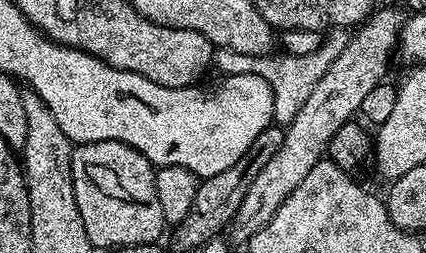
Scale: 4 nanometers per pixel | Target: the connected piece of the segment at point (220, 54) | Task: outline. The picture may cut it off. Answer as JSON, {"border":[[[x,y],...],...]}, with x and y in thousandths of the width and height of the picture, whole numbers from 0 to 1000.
{"border":[[[796,111],[784,123],[786,150],[761,146],[749,170],[749,186],[723,217],[683,217],[667,209],[664,229],[648,221],[580,221],[575,206],[547,206],[545,198],[507,194],[500,213],[500,261],[512,289],[523,300],[589,300],[592,312],[620,324],[636,352],[636,451],[648,486],[671,490],[707,443],[707,411],[725,395],[725,364],[763,300],[772,253],[800,221],[800,206],[819,174],[824,134],[812,115]]]}

